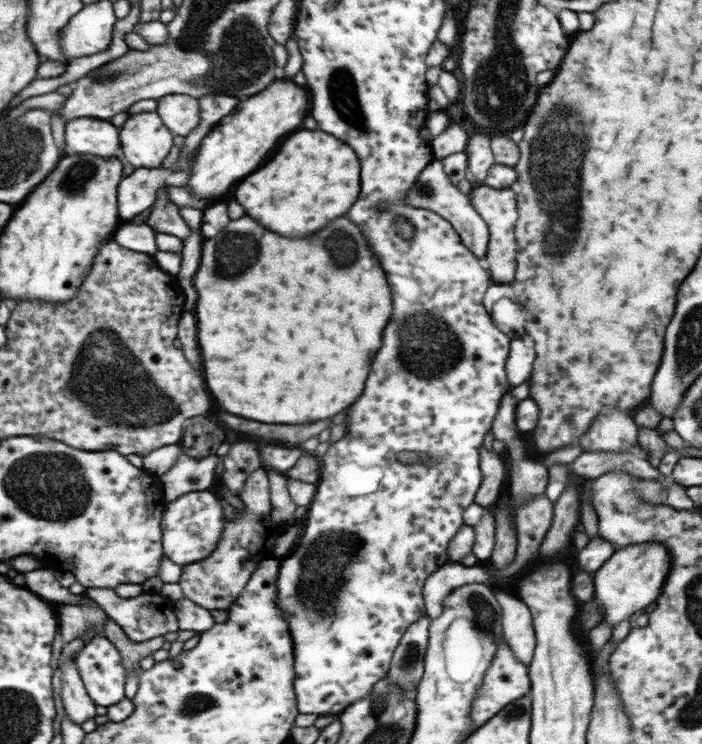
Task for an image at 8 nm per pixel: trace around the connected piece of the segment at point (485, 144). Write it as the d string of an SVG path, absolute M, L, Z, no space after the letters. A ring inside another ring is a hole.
M477 132L472 135L465 148L468 170L476 178L475 185L484 185L492 170L496 157L493 155L492 138L484 133Z

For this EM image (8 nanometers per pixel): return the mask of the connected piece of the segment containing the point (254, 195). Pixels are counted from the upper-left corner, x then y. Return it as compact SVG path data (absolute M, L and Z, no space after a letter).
M302 130L290 136L276 156L236 190L236 200L248 216L262 220L270 232L306 238L328 222L344 216L360 192L360 160L352 148L322 130Z

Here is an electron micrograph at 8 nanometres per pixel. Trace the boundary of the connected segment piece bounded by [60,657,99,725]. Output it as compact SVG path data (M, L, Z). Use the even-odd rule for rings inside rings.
M70 657L61 666L62 697L66 708L66 714L76 722L84 724L88 720L96 718L98 703L90 696L89 689L78 668L77 658Z

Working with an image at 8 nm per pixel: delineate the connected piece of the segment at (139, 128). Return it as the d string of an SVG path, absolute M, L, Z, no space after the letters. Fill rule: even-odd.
M156 111L128 114L120 133L122 154L134 168L160 168L169 152L174 152L173 132L162 122Z

